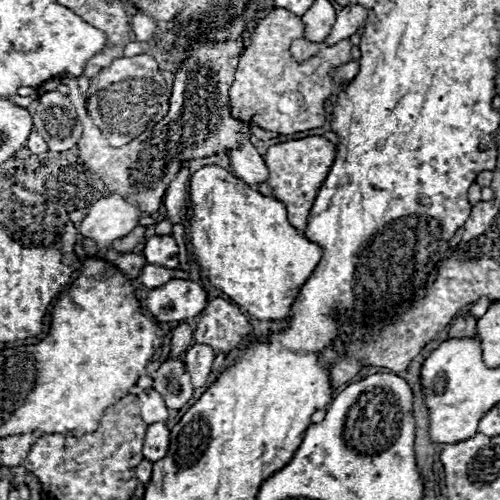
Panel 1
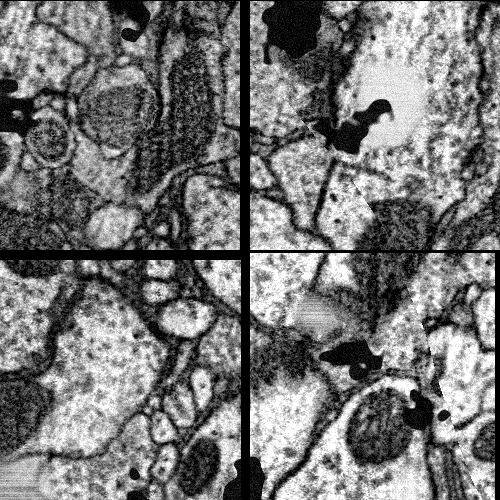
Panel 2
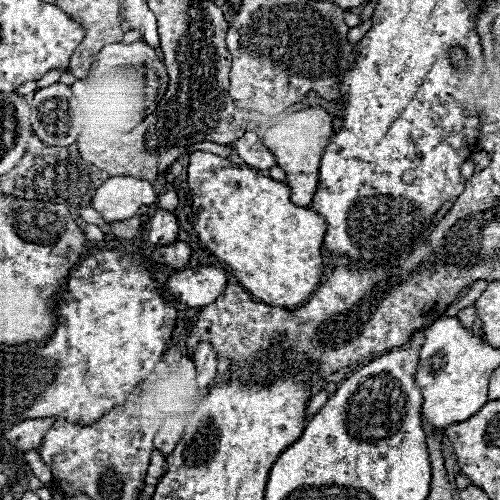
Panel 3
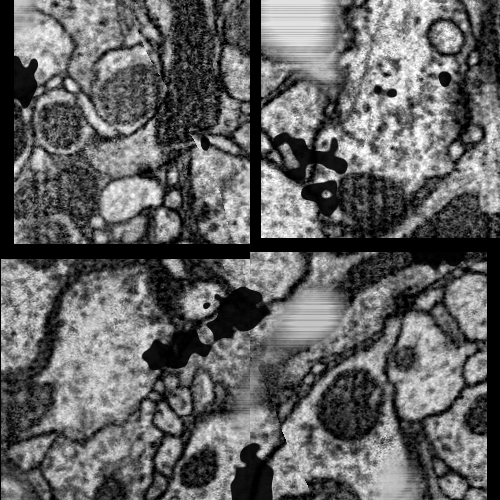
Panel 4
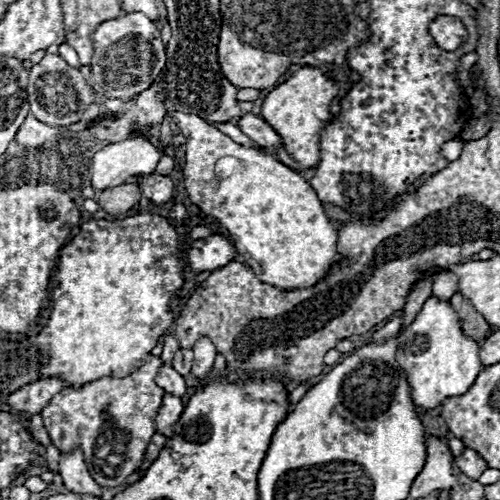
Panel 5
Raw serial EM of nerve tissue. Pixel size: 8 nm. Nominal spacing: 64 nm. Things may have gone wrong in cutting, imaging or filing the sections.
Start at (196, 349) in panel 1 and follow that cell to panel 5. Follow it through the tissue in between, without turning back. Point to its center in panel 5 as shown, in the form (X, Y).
(204, 355)

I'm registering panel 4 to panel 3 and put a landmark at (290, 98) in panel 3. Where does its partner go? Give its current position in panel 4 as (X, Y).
(280, 80)

